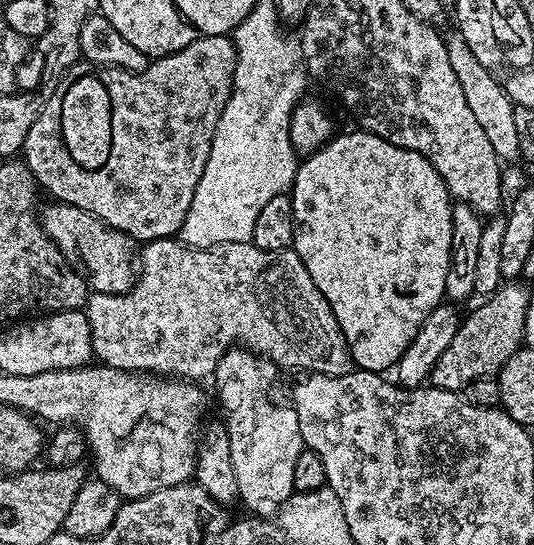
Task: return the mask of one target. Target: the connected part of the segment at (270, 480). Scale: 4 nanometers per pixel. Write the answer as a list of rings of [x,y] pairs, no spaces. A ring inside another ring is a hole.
[[[231,347],[219,359],[215,382],[217,381],[217,397],[225,408],[223,427],[229,436],[231,447],[231,467],[235,467],[235,483],[239,483],[237,496],[240,504],[249,508],[250,514],[268,519],[281,508],[281,504],[295,492],[295,459],[299,459],[303,448],[299,431],[299,415],[292,404],[277,394],[278,366],[267,357],[254,353],[244,347]]]

